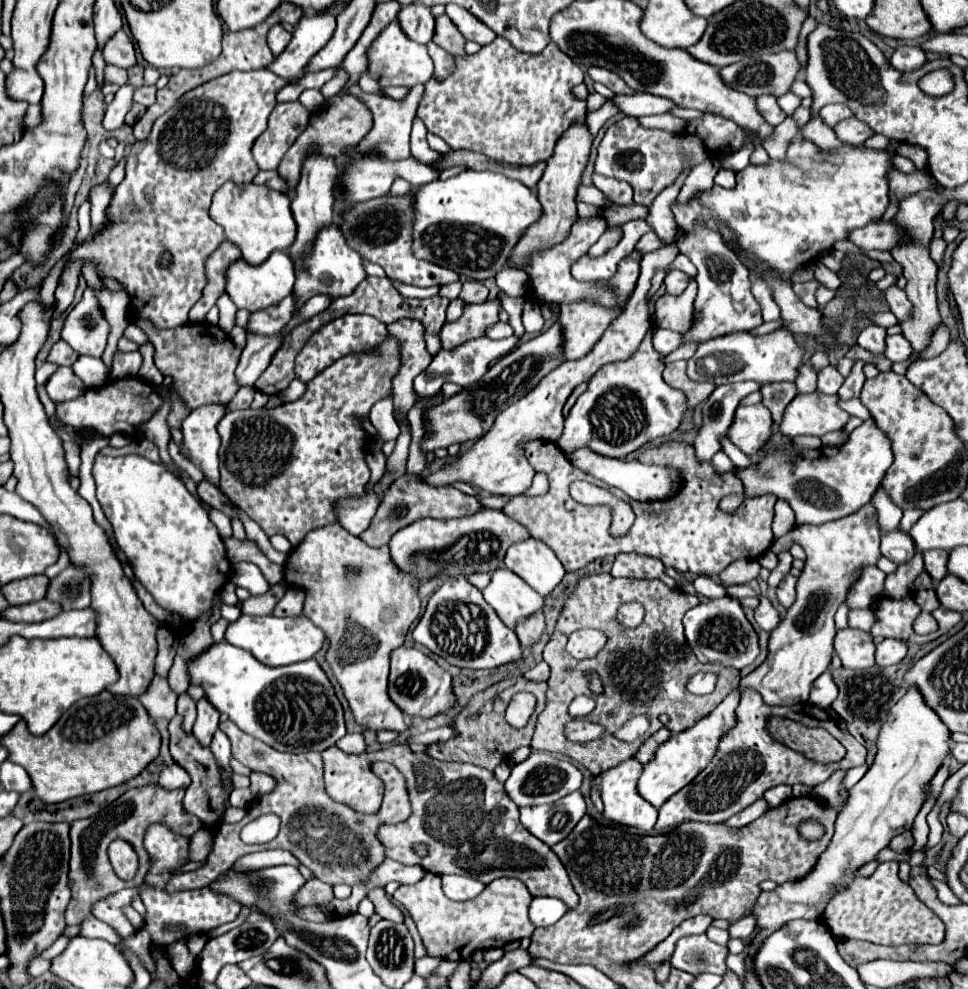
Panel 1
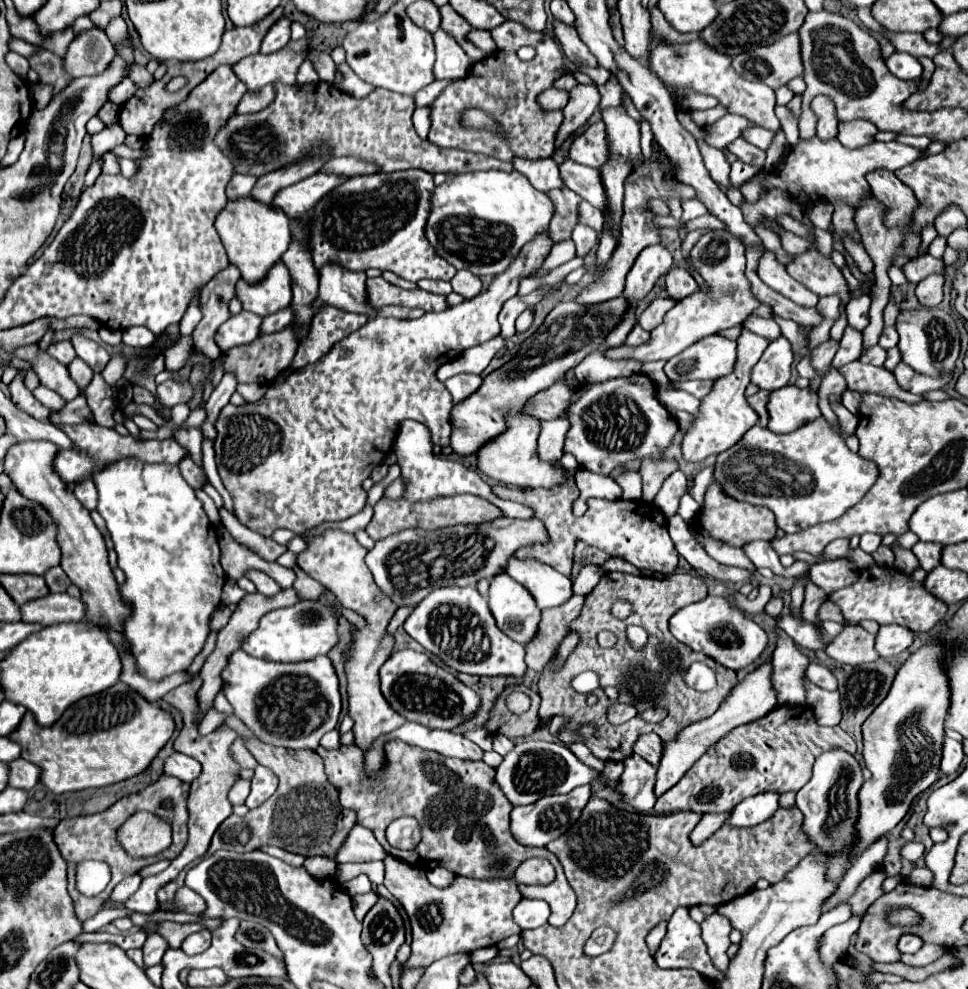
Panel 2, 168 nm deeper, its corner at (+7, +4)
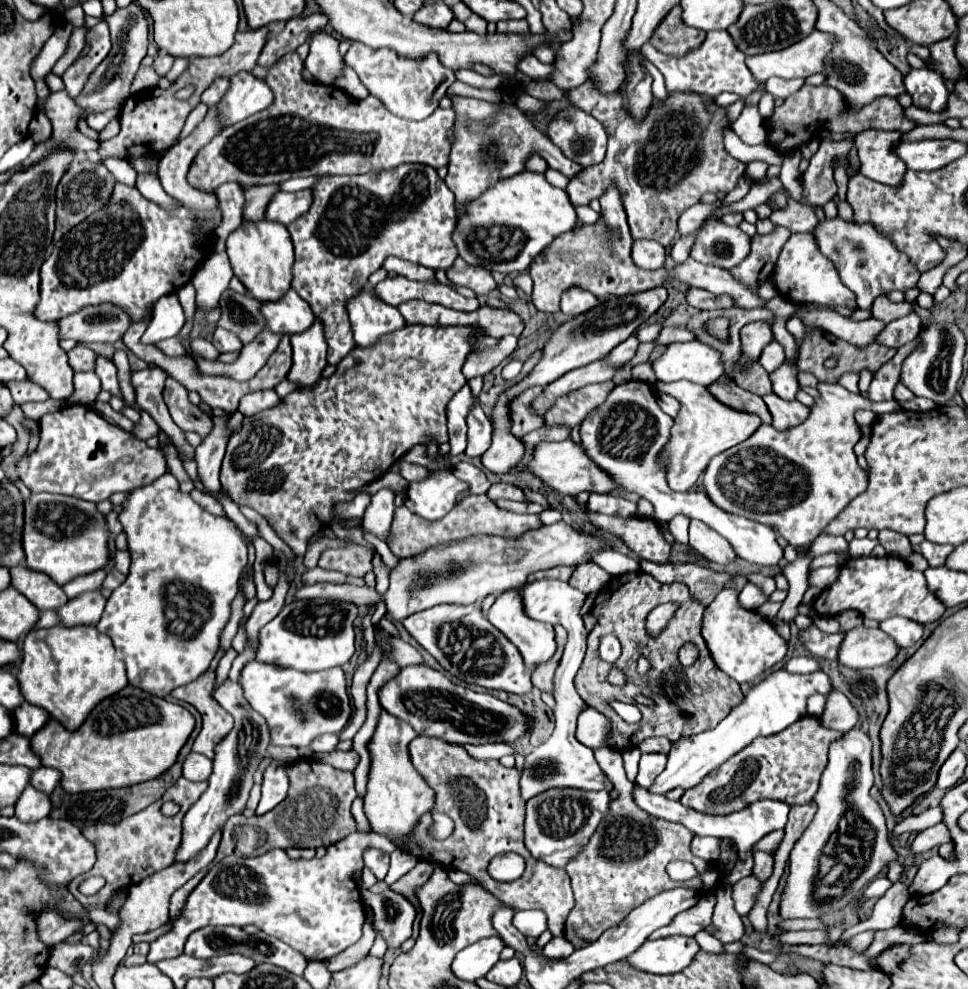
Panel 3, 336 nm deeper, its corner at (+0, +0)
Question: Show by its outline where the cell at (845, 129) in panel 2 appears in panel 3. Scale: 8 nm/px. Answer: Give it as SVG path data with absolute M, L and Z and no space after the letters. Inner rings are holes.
M883 129L861 131L855 137L861 161L859 171L873 181L893 187L901 185L907 167L895 153L899 143L901 143L901 131L883 131Z

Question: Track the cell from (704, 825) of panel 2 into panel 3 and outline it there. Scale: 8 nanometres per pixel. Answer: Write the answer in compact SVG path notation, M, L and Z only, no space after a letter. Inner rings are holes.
M695 837L691 843L691 853L705 861L715 861L719 857L719 841L715 837Z

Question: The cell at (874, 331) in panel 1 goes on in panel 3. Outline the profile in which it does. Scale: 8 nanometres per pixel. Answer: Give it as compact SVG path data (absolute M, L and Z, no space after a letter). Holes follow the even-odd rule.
M839 215L833 219L825 217L813 229L813 237L819 251L835 265L843 285L855 293L859 309L871 309L879 295L885 295L897 287L903 291L911 289L919 281L921 273L915 269L909 257L901 253L897 245L873 223L857 223L853 219L845 221Z

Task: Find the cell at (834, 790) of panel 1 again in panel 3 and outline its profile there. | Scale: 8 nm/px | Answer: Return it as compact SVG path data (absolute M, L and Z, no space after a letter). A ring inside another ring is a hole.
M857 727L831 743L829 765L813 797L819 805L817 815L789 855L789 877L779 901L783 919L823 919L841 911L897 857L887 841L885 815L869 795L873 787L871 747L869 735ZM821 863L827 871L819 871Z

